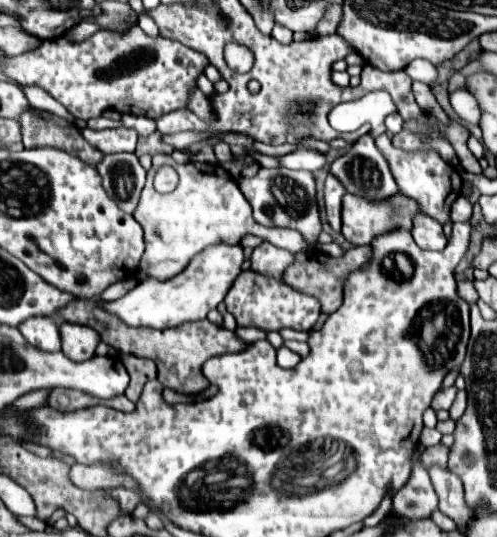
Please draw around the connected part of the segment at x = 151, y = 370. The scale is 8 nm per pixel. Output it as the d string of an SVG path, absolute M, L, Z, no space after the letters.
M135 356L123 358L123 364L125 364L125 368L127 368L129 376L131 376L131 382L129 382L129 388L125 390L125 396L131 402L137 402L139 396L141 396L141 392L143 392L143 386L149 380L155 380L157 378L157 366L151 360L135 358Z

